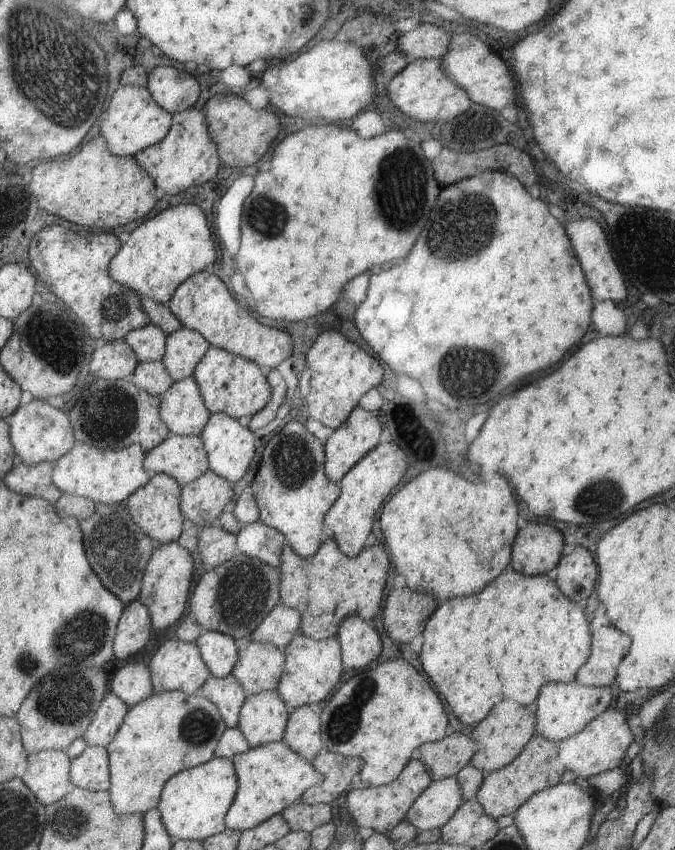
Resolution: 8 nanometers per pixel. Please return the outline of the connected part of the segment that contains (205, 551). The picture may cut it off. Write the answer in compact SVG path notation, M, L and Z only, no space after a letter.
M218 525L201 528L198 535L198 553L203 566L207 564L213 568L229 561L238 553L236 548L236 536L220 529Z

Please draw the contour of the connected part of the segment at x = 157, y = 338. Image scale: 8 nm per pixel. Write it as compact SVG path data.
M149 323L131 330L122 340L133 350L138 362L156 362L162 361L165 354L167 334L159 326Z

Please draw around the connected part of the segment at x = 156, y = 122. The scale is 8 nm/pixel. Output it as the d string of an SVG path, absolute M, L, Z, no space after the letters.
M136 85L119 86L107 104L105 120L99 128L100 136L106 141L113 156L134 156L137 152L160 142L169 132L172 115L158 106L146 87Z

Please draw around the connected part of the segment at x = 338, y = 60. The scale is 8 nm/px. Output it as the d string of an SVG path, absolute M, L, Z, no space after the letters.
M333 39L317 42L315 46L287 62L281 60L281 62L267 66L267 70L261 74L259 80L260 86L269 90L269 108L291 118L311 120L313 123L317 120L333 123L336 120L354 119L376 97L373 74L361 48L355 46L353 42L337 42Z

